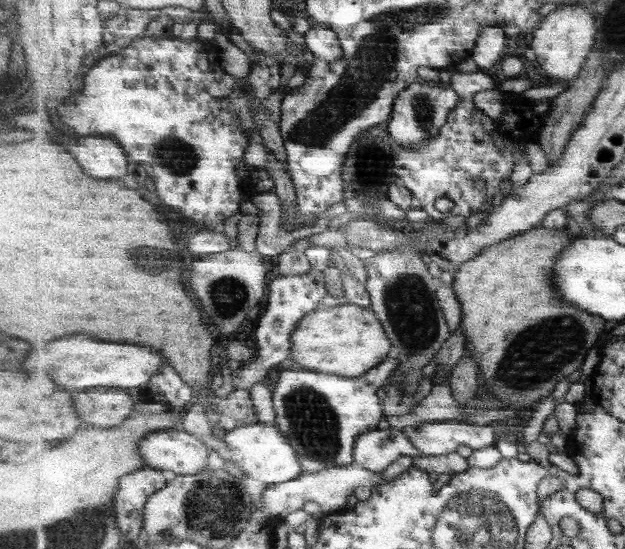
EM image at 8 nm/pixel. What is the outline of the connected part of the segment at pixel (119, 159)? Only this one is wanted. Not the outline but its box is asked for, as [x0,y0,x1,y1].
[69,138,129,180]

